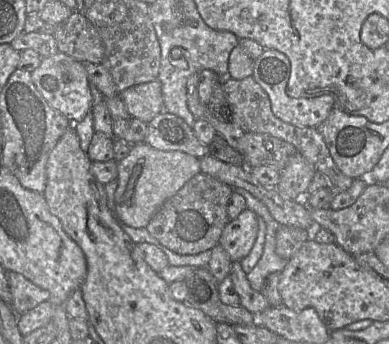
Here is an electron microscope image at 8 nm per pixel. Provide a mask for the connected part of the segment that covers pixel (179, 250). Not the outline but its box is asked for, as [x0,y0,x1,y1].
[147,173,233,255]

